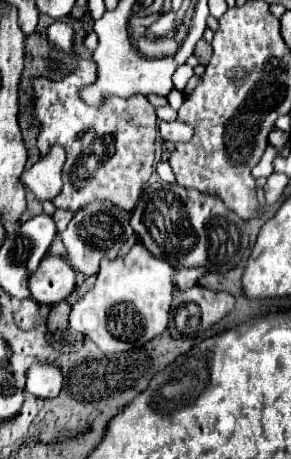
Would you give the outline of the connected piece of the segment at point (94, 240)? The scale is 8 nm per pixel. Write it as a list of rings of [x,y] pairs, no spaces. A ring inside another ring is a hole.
[[[95,200],[81,208],[79,212],[75,212],[67,230],[61,232],[61,238],[69,252],[71,266],[75,270],[81,270],[85,276],[95,276],[99,272],[99,262],[103,258],[115,258],[119,248],[123,246],[123,242],[127,242],[131,234],[133,228],[129,224],[129,212],[107,200]]]

